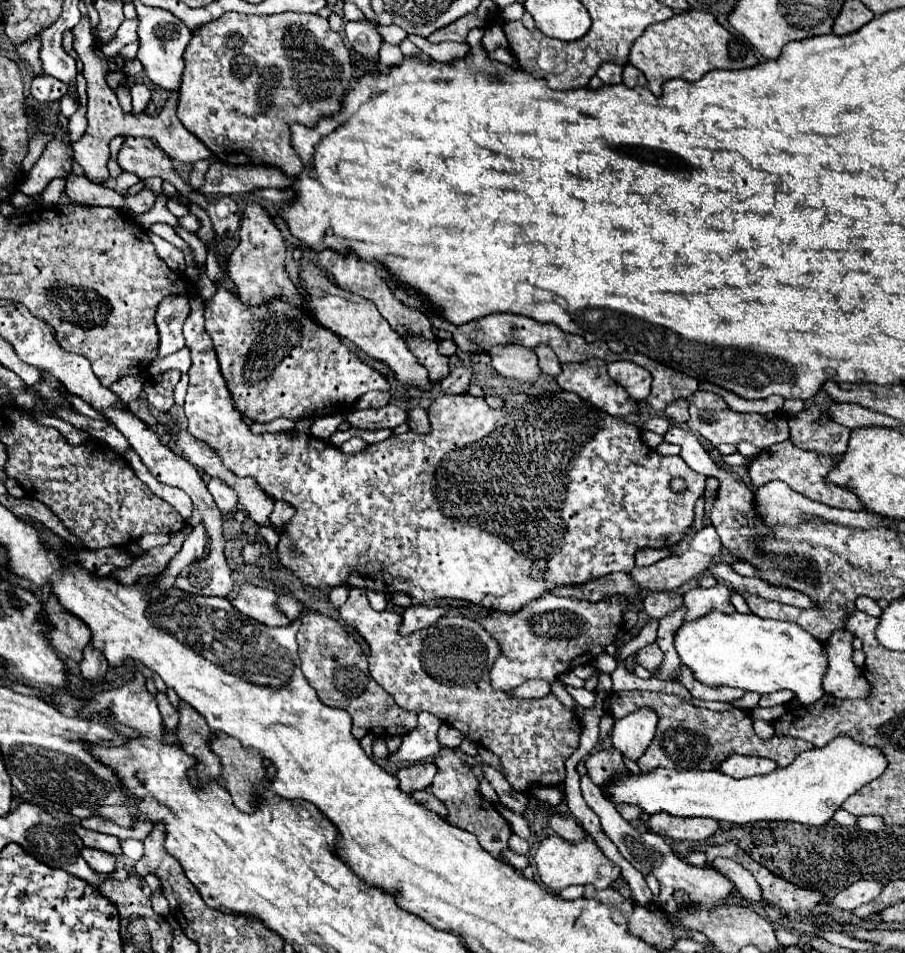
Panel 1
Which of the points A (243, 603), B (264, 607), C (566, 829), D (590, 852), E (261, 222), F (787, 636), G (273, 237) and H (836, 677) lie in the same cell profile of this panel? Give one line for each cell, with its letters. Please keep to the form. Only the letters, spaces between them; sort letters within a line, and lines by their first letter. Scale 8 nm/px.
A B
C
D
E G
F
H

